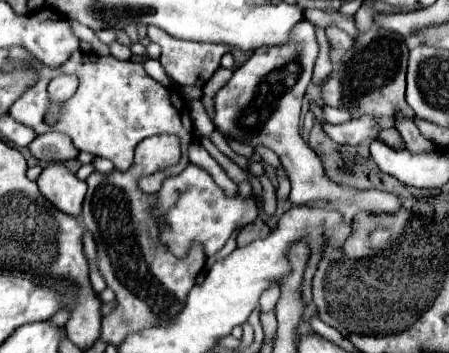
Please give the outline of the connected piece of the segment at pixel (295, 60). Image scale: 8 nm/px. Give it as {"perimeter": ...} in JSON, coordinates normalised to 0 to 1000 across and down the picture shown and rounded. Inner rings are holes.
{"perimeter":[[[673,57],[655,74],[646,96],[646,119],[628,130],[588,136],[588,147],[561,147],[561,159],[521,204],[508,238],[481,266],[477,306],[481,334],[477,351],[490,374],[526,391],[535,402],[552,402],[561,414],[597,414],[624,448],[646,516],[646,578],[668,584],[695,567],[731,567],[731,572],[762,572],[788,578],[802,595],[833,601],[833,606],[864,606],[882,601],[895,572],[864,544],[846,538],[784,538],[771,527],[744,527],[722,504],[722,476],[699,425],[673,397],[664,374],[668,306],[682,244],[690,238],[699,176],[708,164],[708,119],[704,119],[704,79]]]}

